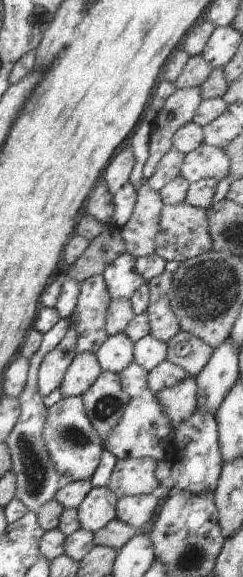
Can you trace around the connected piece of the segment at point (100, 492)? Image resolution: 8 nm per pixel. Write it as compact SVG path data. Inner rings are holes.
M93 487L76 510L83 530L95 534L116 518L117 497L106 487Z

